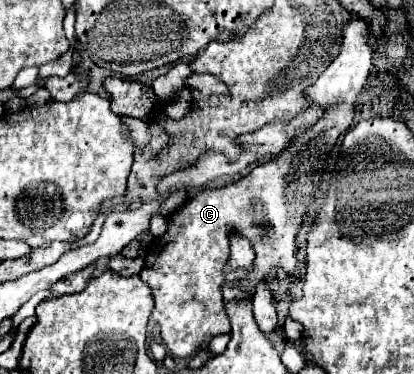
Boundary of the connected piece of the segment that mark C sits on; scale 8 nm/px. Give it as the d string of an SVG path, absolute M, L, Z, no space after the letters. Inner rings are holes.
M352 16L350 22L344 28L344 38L340 46L340 54L332 60L332 64L320 74L320 78L306 88L304 98L308 104L322 106L324 114L318 118L316 124L312 124L308 130L294 136L288 146L272 158L270 162L256 164L250 174L240 178L238 182L232 182L222 188L206 188L200 190L194 198L190 198L180 210L176 210L168 220L168 230L164 236L154 238L150 244L150 252L146 254L146 264L142 272L138 274L154 296L154 310L152 318L160 324L160 334L172 356L194 356L200 352L204 344L208 344L216 336L228 336L230 334L230 320L226 316L226 300L222 296L222 284L232 284L234 288L242 288L242 292L254 294L260 282L272 280L276 272L284 272L286 276L292 276L296 270L296 236L298 230L304 224L304 214L308 206L316 200L316 196L322 192L324 186L324 170L322 164L330 160L330 152L338 140L340 134L344 134L354 120L356 110L356 98L362 90L362 86L368 80L368 74L372 70L372 50L368 46L368 24L362 18ZM230 234L240 234L242 238L248 238L254 248L254 266L252 270L226 270L226 262L230 258Z

